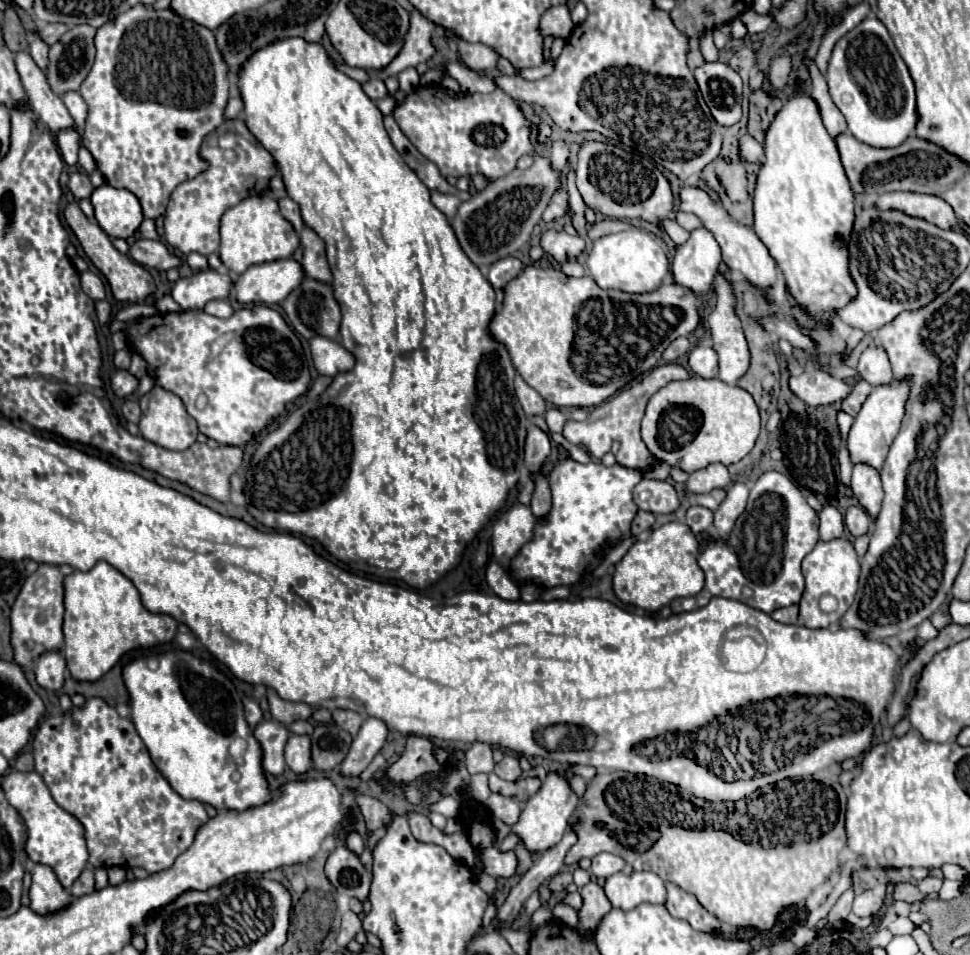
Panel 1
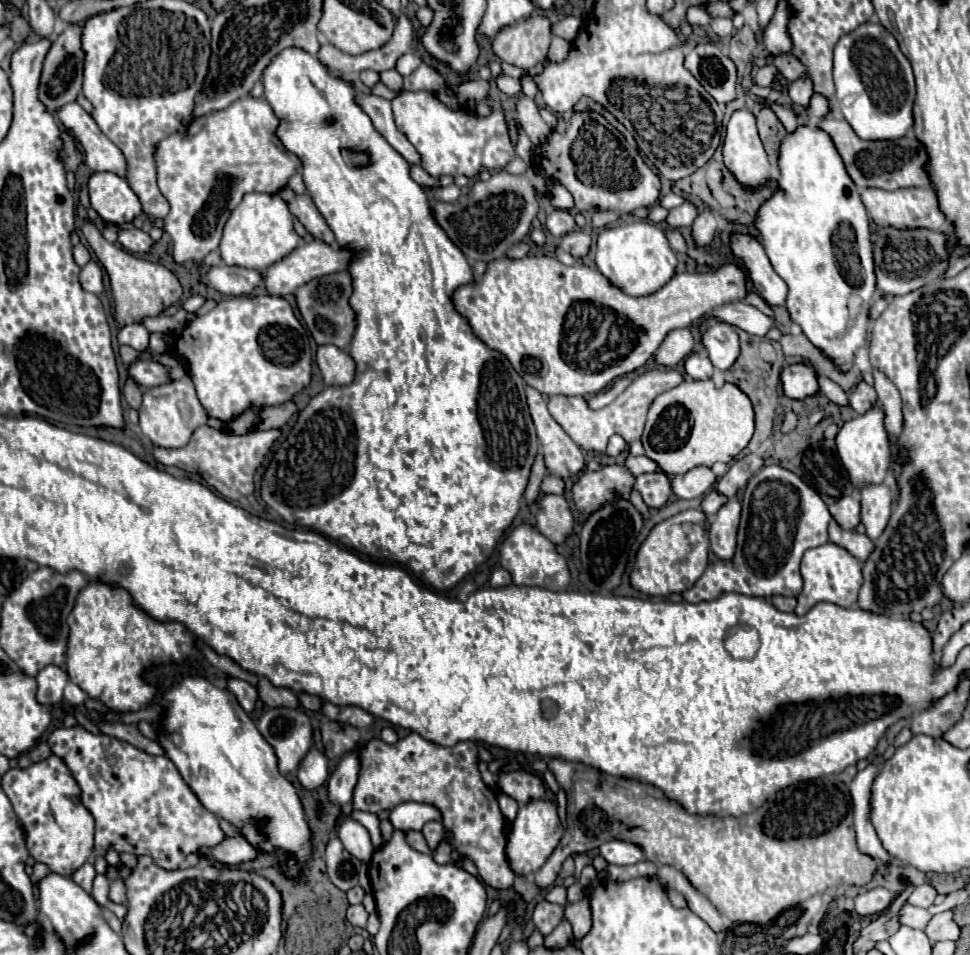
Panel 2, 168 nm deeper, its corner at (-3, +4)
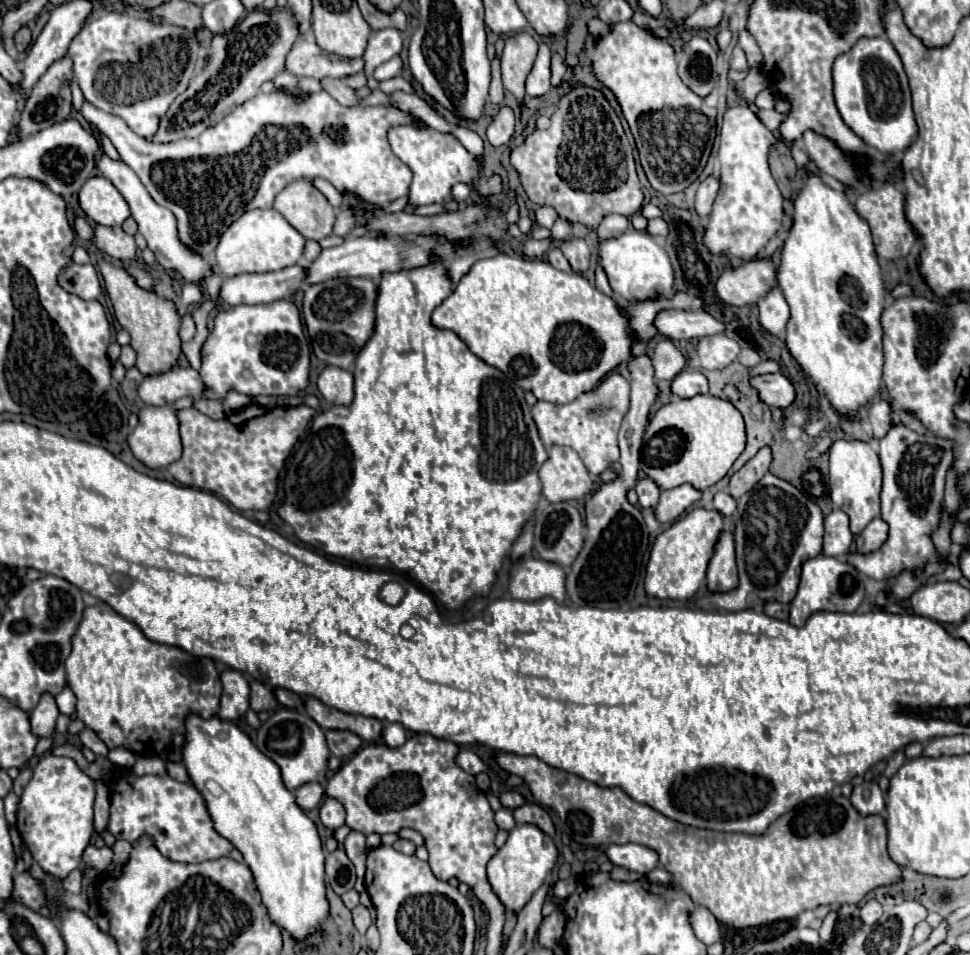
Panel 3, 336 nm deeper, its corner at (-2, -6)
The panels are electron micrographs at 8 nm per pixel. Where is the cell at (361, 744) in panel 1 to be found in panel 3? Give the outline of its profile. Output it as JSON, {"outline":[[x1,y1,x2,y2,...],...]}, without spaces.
{"outline":[[325,798,325,802,321,804,321,822,327,830,335,830,339,826,345,824,345,808,339,800,333,798]]}

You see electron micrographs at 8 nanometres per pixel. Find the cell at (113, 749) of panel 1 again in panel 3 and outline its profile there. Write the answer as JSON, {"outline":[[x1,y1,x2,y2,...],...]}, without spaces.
{"outline":[[123,770,119,772,119,782,111,784,111,820,109,820,109,830,113,832,113,836,119,840,127,840,127,842,137,842,139,836,149,834,155,840,155,846,169,856,171,860,177,862,205,862,205,860,215,860,215,858,223,858,229,856,233,850,233,844,223,838,215,828,213,828,213,820,207,812,207,804,205,798,201,796,201,792,193,786,193,784,183,784,173,780,171,776,135,776,131,770]]}

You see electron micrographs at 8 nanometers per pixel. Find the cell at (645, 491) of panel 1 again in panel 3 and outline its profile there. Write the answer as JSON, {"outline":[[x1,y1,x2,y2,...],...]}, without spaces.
{"outline":[[639,478,635,492,639,496,639,504,643,508,653,508,653,504,657,504,657,496,661,494,659,486,651,480,651,478]]}

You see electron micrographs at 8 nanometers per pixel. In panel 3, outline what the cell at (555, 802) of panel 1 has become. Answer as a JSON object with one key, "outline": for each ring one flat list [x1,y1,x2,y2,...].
{"outline":[[517,824,505,842,503,848,487,864,487,880,503,902,505,912,521,912,521,908,531,900,533,892,547,880,549,872,557,862,557,848,549,836,545,836,533,824]]}

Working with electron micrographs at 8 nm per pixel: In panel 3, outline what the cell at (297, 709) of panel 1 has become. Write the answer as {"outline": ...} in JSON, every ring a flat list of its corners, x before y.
{"outline":[[257,680,251,682,251,708,255,712,277,708,277,700,273,696,273,690,269,686,257,682]]}

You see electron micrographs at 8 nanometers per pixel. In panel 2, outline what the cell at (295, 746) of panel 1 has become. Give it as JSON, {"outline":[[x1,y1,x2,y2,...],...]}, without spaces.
{"outline":[[310,748,308,754,302,758,300,766,298,766,298,780,304,788,312,790,312,788,318,788,320,784,324,784,328,778,328,760,326,756,316,750,316,748]]}

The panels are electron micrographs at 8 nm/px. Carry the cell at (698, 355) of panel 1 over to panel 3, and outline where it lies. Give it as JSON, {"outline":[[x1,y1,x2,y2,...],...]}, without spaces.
{"outline":[[685,368,671,382,671,392,677,394,679,398,693,398,697,394,707,394,709,392,707,378,701,372]]}

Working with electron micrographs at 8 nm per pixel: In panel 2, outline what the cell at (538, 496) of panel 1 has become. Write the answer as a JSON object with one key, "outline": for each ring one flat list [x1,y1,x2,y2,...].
{"outline":[[544,494,536,502,536,528,554,544,572,536,574,520,568,500,556,494]]}

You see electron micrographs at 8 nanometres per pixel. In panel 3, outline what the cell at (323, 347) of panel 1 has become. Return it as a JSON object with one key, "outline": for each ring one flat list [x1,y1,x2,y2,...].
{"outline":[[327,366,319,374,319,392,329,404,337,406,349,406,353,402,353,374,337,368,337,366]]}

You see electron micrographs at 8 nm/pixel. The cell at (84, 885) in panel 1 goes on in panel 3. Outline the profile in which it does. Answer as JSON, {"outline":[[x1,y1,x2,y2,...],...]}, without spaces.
{"outline":[[81,870,69,872,61,882,63,882,63,888,65,888,67,892,79,894,79,892,81,892]]}

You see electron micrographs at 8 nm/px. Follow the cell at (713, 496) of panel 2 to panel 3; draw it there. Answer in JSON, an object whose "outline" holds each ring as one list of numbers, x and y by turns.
{"outline":[[717,492,715,494,715,510,719,510,727,518,727,516,731,516,737,510,737,502,735,502,735,498,731,494]]}

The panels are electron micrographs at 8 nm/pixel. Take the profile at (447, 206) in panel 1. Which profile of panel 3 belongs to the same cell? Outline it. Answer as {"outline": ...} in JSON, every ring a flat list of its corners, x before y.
{"outline":[[273,90,269,94,259,92,253,98,245,100,235,112,225,116,217,126,207,128,201,136,193,140,177,140,173,144,153,144,137,136,125,124,123,118,103,112,89,102,83,102,81,116,93,126,97,126,113,142,123,162,133,168,151,198,159,206,169,208,175,214,181,242,199,252,201,256,207,256,217,248,223,230,231,226,245,210,271,208,277,192,281,192,285,184,301,176,321,176,329,180,339,192,353,194,361,202,375,206,385,206,401,196,407,196,413,172,409,172,409,168,401,164,401,160,393,154,387,140,387,132,401,124,425,126,425,122,413,116,411,112,403,112,391,104,345,108,337,104,337,100,333,100,327,92,317,92,309,94,307,98,299,98,283,90]]}

